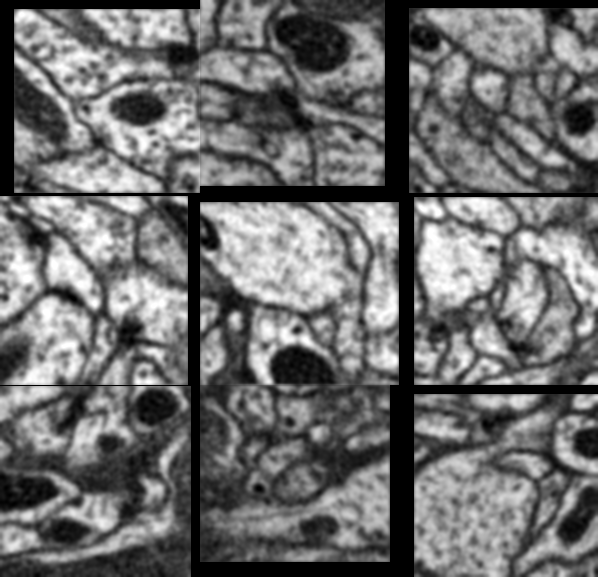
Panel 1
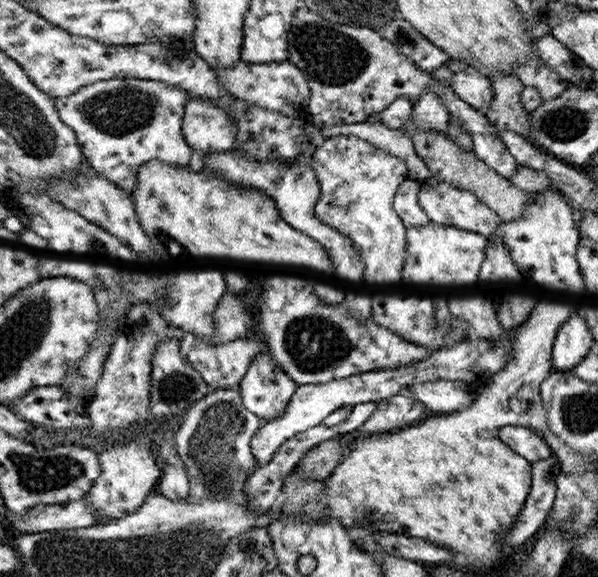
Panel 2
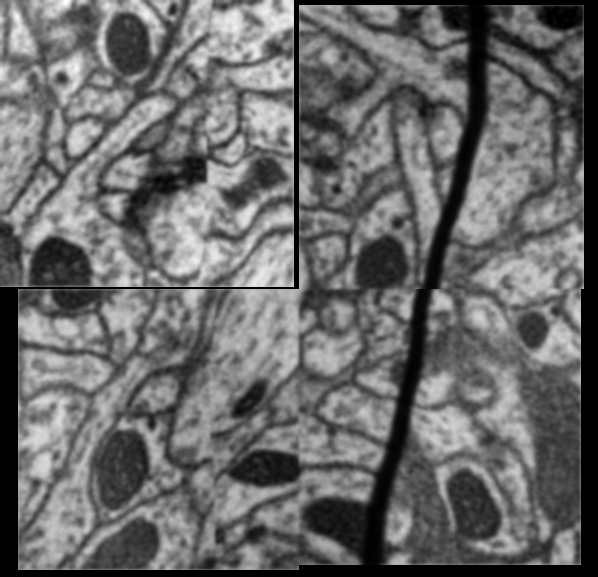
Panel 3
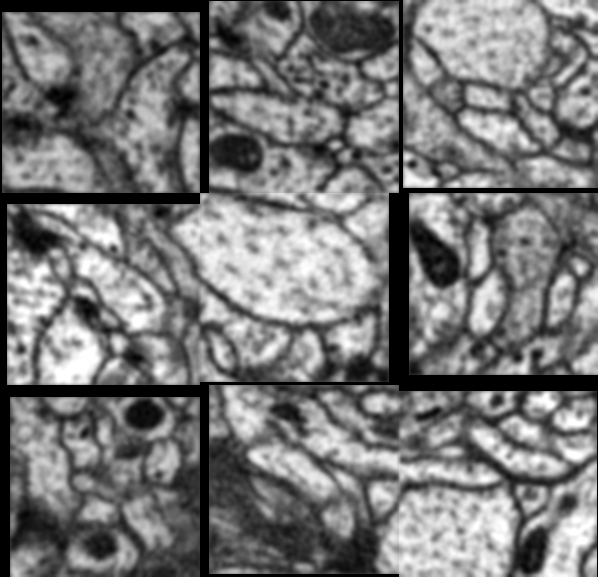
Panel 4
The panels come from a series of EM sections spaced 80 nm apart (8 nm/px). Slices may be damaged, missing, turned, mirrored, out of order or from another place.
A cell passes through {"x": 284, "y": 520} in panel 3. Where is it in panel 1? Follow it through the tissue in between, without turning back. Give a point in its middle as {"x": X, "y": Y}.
{"x": 66, "y": 272}

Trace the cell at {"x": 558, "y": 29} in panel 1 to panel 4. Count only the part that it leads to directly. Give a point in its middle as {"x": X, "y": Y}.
{"x": 565, "y": 43}

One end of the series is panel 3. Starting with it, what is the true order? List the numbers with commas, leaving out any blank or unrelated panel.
3, 2, 1, 4

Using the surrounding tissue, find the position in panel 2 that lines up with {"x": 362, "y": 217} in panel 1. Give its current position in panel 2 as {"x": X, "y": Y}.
{"x": 352, "y": 222}

